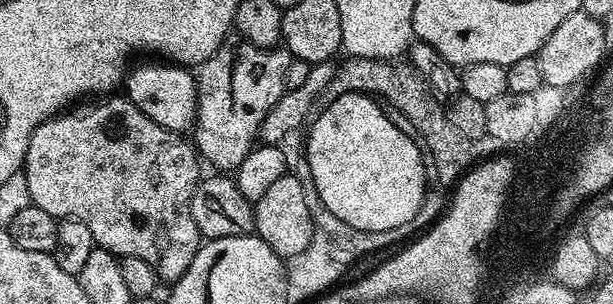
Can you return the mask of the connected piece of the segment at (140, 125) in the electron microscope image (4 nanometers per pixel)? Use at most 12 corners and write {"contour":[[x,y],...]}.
{"contour":[[125,97],[32,133],[31,204],[179,279],[200,156]]}

